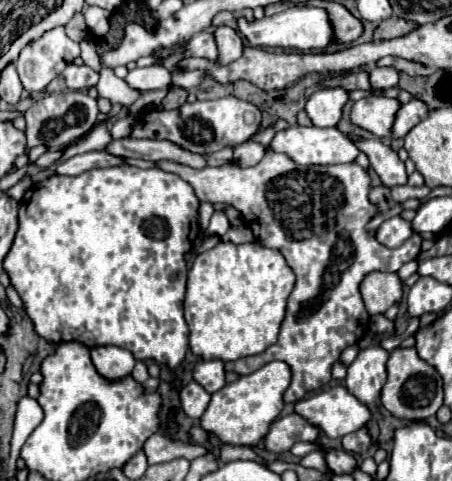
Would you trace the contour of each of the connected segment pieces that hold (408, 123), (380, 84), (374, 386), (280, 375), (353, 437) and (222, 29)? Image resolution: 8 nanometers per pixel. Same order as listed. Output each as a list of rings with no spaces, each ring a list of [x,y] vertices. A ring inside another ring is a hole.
[[[418,99],[400,105],[400,109],[396,111],[396,119],[392,123],[392,139],[404,137],[420,119],[424,119],[424,115],[428,115],[428,107]]]
[[[374,67],[370,69],[372,89],[388,89],[398,85],[398,71],[392,67]]]
[[[368,347],[358,353],[352,365],[346,369],[346,389],[364,405],[370,405],[380,397],[386,383],[388,351],[382,347]]]
[[[272,361],[252,375],[238,377],[234,383],[216,391],[210,399],[208,409],[200,417],[200,427],[208,433],[214,433],[222,443],[228,445],[256,445],[268,433],[272,419],[276,419],[284,407],[282,393],[290,383],[290,371],[286,363]]]
[[[360,427],[358,431],[342,437],[342,447],[350,453],[362,453],[370,447],[370,443],[372,443],[372,439],[370,439],[370,433],[366,427]]]
[[[220,25],[216,27],[214,37],[218,43],[218,51],[220,51],[218,63],[232,63],[242,55],[242,37],[238,35],[236,29]]]

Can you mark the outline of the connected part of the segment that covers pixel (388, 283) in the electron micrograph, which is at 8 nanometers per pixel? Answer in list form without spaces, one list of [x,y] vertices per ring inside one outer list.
[[[370,273],[362,285],[360,293],[370,315],[384,315],[392,305],[402,301],[402,281],[396,273]]]

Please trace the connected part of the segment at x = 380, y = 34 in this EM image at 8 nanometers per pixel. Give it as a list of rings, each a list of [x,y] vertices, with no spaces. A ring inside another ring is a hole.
[[[390,17],[386,21],[382,21],[374,33],[374,39],[396,39],[396,37],[404,37],[410,31],[414,31],[418,25],[400,17]]]

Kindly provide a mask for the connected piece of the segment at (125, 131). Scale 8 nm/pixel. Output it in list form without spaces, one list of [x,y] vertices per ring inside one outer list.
[[[130,117],[118,119],[111,128],[111,136],[113,139],[121,139],[130,136],[133,122]]]

